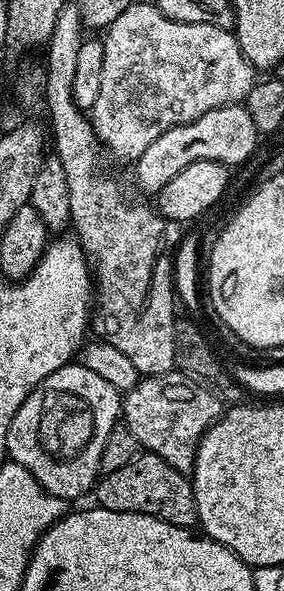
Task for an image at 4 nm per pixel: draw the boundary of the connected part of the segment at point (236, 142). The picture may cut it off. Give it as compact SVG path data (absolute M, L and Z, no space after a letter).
M229 104L222 108L214 108L214 112L206 112L206 116L198 116L198 120L190 120L181 126L172 126L142 156L136 159L134 169L136 169L136 182L152 196L159 195L160 190L182 168L190 168L198 160L214 160L221 162L223 166L235 168L240 166L256 150L256 138L258 131L254 120L250 120L250 112L247 105Z

